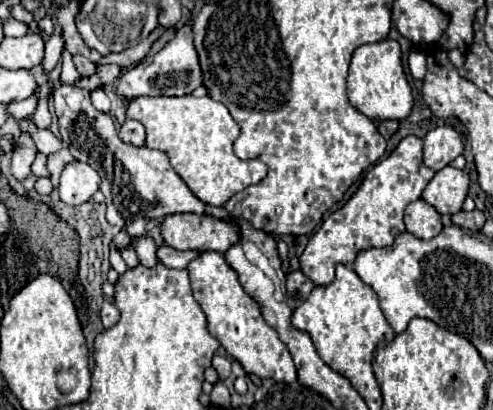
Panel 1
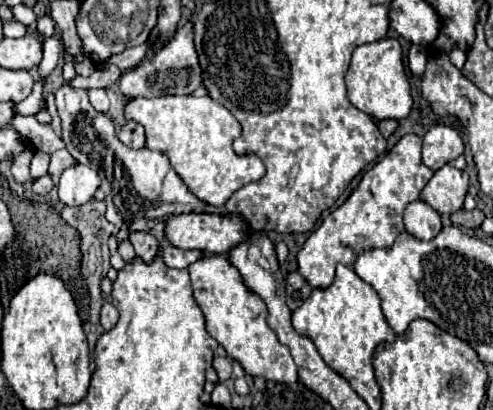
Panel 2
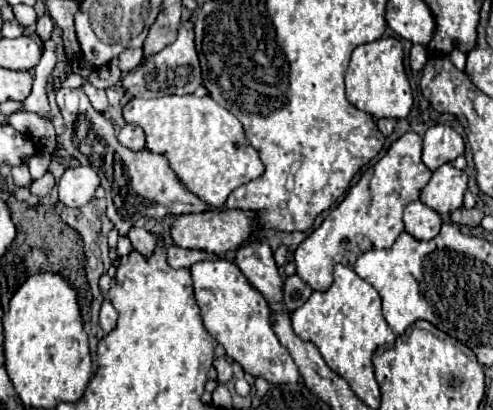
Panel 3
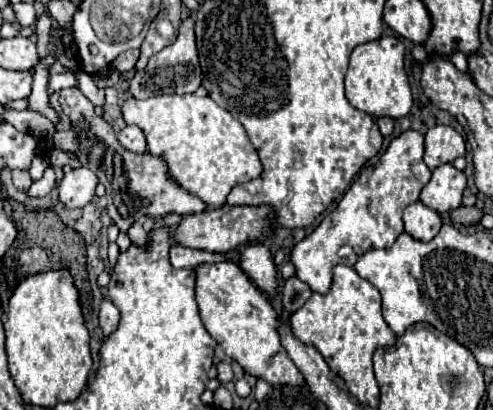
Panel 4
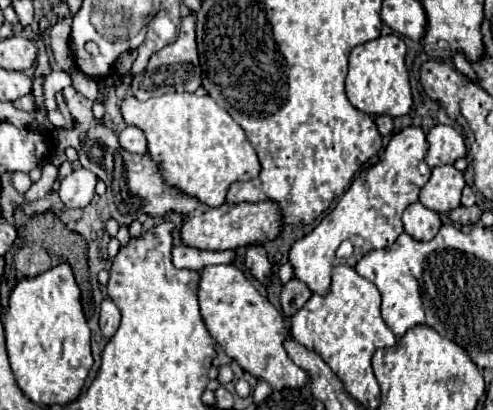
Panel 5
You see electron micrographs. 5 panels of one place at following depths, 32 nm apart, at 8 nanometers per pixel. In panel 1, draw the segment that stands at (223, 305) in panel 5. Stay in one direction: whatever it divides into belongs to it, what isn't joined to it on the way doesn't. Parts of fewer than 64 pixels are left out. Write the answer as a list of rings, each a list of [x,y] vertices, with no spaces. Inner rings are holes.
[[[202,252],[188,264],[188,272],[194,298],[206,314],[208,332],[226,348],[228,356],[238,360],[248,374],[270,378],[274,382],[294,382],[296,366],[288,348],[280,342],[276,330],[264,322],[260,304],[244,292],[238,274],[228,266],[224,254]]]

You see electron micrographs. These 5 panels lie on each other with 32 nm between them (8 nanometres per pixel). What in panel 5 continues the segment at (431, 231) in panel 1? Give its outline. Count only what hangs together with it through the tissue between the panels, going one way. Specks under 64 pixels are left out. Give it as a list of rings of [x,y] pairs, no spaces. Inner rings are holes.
[[[414,202],[404,210],[402,222],[404,222],[404,232],[420,242],[432,240],[442,226],[440,216],[434,210],[424,208],[420,202]]]

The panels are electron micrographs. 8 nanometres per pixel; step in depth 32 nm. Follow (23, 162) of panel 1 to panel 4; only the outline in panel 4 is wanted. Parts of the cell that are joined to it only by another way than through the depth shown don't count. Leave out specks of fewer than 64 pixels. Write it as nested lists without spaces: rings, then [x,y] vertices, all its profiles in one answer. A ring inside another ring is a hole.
[[[14,170],[14,172],[12,172],[12,180],[14,180],[14,186],[16,186],[18,190],[28,190],[30,184],[32,184],[30,174],[28,174],[26,170]]]

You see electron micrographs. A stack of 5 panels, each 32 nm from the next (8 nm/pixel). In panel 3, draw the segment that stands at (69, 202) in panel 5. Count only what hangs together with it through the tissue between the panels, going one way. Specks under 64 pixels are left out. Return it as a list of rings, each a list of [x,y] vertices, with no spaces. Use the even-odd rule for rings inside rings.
[[[88,166],[68,168],[60,178],[60,202],[70,208],[80,208],[94,198],[100,178]]]

